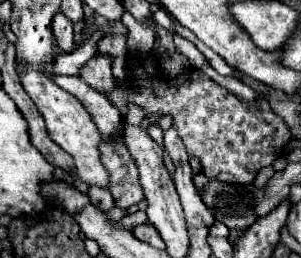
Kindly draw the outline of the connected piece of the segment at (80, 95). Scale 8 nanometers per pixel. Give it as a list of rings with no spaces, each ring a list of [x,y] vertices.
[[[55,76],[53,82],[67,90],[69,94],[73,94],[85,106],[85,110],[91,114],[105,140],[109,142],[121,140],[119,136],[119,126],[123,122],[121,112],[107,100],[105,94],[87,86],[79,76]]]

